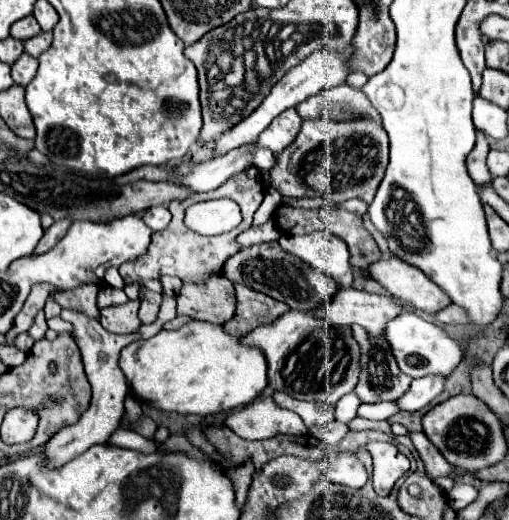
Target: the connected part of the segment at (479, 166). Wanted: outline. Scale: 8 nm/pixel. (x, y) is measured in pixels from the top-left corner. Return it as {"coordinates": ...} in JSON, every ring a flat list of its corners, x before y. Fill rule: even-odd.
{"coordinates":[[477,131,477,145,473,147,473,151,467,155,467,171,469,171,469,177,475,181,475,185,481,189,483,185,489,185,491,183,491,173,485,165,485,159,487,159,487,153,489,153,489,145,487,145,487,139,483,133]]}

